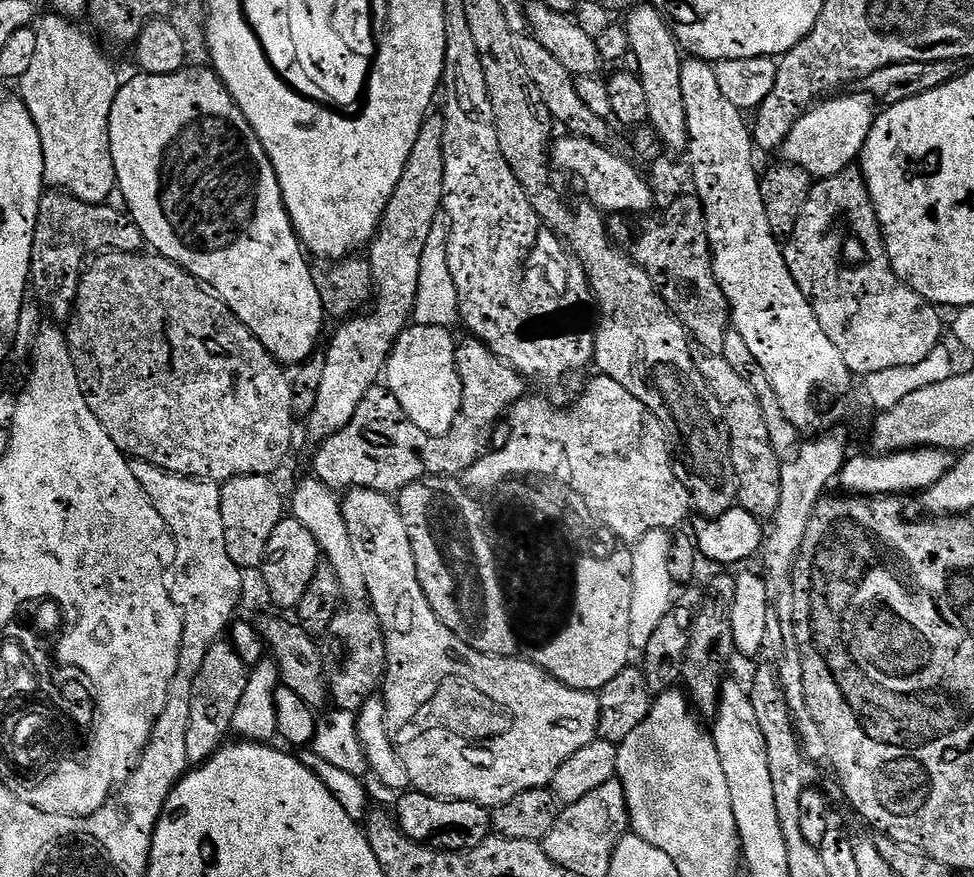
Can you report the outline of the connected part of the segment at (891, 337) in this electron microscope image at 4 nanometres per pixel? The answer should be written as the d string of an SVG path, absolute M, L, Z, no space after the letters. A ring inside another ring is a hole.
M845 170L837 176L826 176L817 179L808 191L808 200L802 206L800 216L792 233L783 241L786 266L798 282L802 294L810 302L818 322L822 322L822 330L826 330L826 338L838 346L838 354L842 354L842 362L849 373L863 378L878 370L894 370L902 366L918 366L930 350L941 347L940 316L937 305L931 304L922 294L918 294L910 286L906 286L894 274L892 264L888 260L888 252L884 249L880 234L880 223L876 212L872 209L872 199L868 197L868 188L864 184L864 174L859 170ZM839 216L845 216L860 231L860 240L868 251L868 261L861 268L843 268L840 265L840 252L836 249L836 236L828 232L832 223Z

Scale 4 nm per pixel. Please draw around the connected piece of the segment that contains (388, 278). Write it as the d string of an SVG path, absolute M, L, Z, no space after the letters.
M436 114L429 115L424 125L418 130L418 138L414 138L414 146L410 150L410 158L406 158L406 166L402 170L402 178L398 178L398 186L394 186L394 194L390 194L386 210L382 214L379 226L372 243L366 248L366 261L372 272L372 286L374 299L371 301L372 312L353 315L345 319L340 329L332 336L328 344L328 353L324 356L324 369L320 372L320 385L316 388L316 405L308 416L308 436L315 442L328 440L338 434L354 418L362 398L371 388L377 387L382 369L388 363L388 355L392 352L392 345L396 337L409 327L414 316L416 299L418 298L418 282L420 281L420 259L426 250L428 235L434 231L432 224L436 215L441 215L443 200L443 122Z

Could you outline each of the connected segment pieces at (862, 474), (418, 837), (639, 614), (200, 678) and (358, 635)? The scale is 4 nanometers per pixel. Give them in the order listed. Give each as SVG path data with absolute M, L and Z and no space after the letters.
M914 448L910 452L889 452L887 454L867 454L845 460L838 484L841 484L845 493L853 496L882 496L885 498L903 497L903 492L916 492L923 494L934 482L938 482L952 469L954 463L953 453L944 452L941 448Z
M415 790L397 799L394 819L415 844L426 844L441 852L468 852L490 835L490 812L480 804L461 800L439 800Z
M665 530L663 532L651 532L646 534L640 540L637 540L632 553L632 597L630 598L630 642L633 649L643 650L646 642L650 642L650 634L658 630L658 622L666 618L673 611L672 600L674 604L674 585L670 578L670 565L667 564L670 559L670 546L672 545L673 533Z
M221 638L216 641L214 646L210 646L206 659L202 661L202 670L198 670L198 674L194 678L190 694L190 718L186 726L186 758L189 765L199 766L208 763L210 757L229 739L232 732L234 710L238 710L238 702L242 698L242 693L246 691L249 671L250 668L244 664L227 639Z
M341 607L326 634L319 637L320 657L326 665L328 695L337 709L357 713L381 687L384 678L384 632L371 607Z

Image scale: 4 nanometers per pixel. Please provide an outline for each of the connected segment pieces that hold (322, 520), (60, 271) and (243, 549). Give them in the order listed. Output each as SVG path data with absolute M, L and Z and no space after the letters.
M309 478L293 490L292 500L290 496L290 516L291 519L302 522L302 526L306 526L310 534L314 534L314 542L318 542L321 557L328 560L330 566L334 566L334 574L338 576L341 593L366 593L366 578L362 575L358 557L354 554L354 545L350 543L341 497L333 489L326 487L321 480Z
M59 190L45 191L40 198L32 243L30 288L52 311L56 319L53 321L64 322L71 317L76 303L76 288L89 258L105 252L139 252L145 247L144 236L131 216L110 205L108 202L87 204L77 196L69 196Z
M236 476L223 481L220 490L222 526L226 534L226 554L242 570L259 569L264 562L264 551L270 542L270 534L286 516L286 500L280 497L275 479L267 476Z

